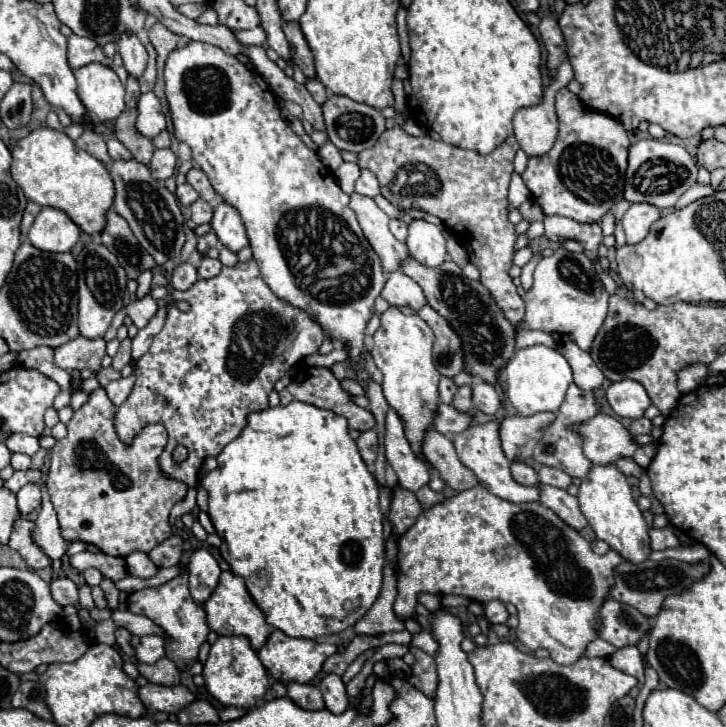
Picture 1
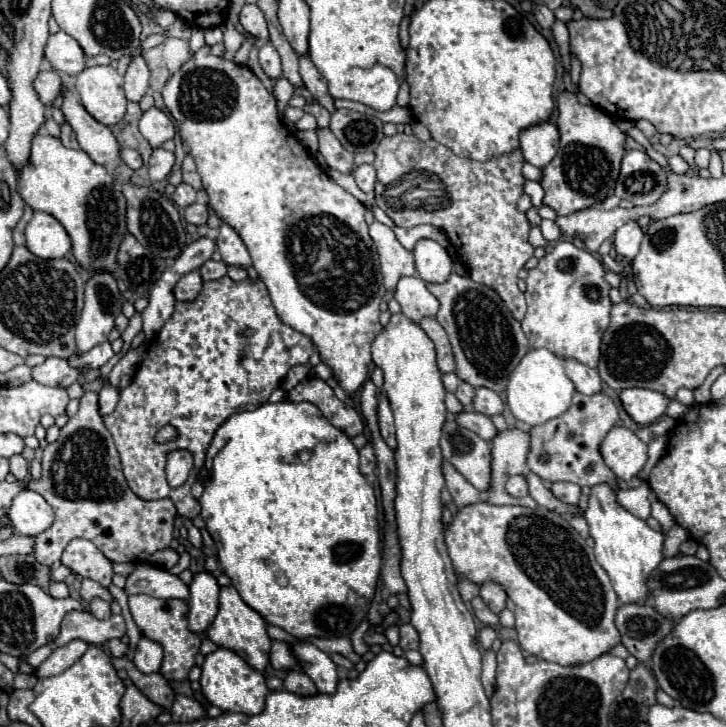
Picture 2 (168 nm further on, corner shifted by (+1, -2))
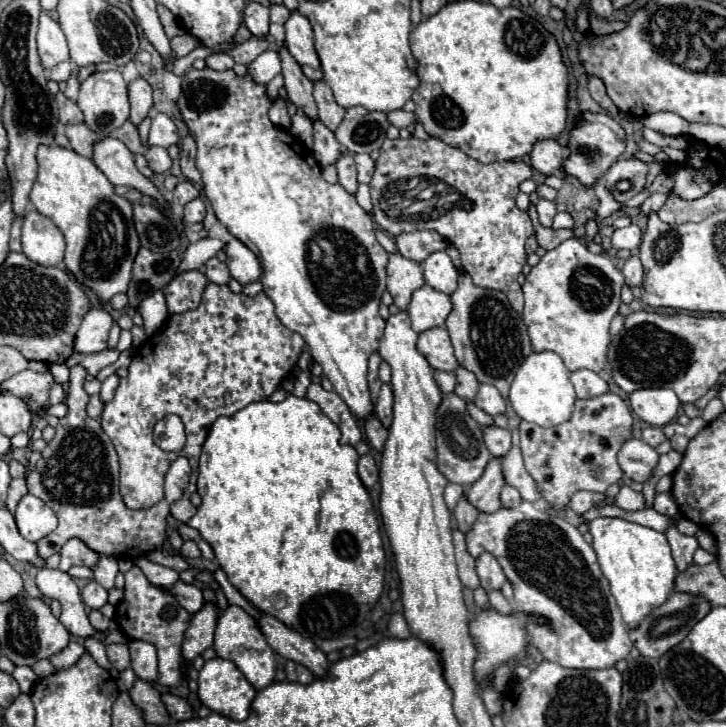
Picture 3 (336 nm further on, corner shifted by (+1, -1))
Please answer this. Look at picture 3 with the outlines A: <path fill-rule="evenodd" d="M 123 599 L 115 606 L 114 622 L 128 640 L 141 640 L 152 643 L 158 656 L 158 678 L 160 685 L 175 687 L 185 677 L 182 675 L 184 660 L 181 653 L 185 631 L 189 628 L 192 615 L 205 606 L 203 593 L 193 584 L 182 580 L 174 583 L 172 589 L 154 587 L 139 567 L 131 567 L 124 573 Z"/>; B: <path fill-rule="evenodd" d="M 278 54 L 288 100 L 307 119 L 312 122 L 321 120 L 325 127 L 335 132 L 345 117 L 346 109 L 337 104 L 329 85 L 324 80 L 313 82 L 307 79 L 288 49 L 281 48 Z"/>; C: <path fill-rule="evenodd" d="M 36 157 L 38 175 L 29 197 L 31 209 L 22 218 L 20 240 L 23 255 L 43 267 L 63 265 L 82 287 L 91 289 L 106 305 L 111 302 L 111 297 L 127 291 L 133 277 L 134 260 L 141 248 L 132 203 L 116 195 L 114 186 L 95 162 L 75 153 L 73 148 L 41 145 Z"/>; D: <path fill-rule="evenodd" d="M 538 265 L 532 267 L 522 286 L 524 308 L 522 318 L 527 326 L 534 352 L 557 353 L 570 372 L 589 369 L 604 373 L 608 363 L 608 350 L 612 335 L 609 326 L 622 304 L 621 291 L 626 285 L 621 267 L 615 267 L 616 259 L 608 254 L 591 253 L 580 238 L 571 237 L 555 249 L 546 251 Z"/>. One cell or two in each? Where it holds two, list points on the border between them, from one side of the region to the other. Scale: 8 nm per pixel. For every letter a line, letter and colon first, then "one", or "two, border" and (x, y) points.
A: two, border (171, 589), (170, 591), (174, 598), (192, 614)
B: two, border (314, 82), (312, 94), (317, 107), (318, 119)
C: two, border (31, 209), (33, 208), (44, 214), (63, 235), (65, 242), (63, 264)
D: one

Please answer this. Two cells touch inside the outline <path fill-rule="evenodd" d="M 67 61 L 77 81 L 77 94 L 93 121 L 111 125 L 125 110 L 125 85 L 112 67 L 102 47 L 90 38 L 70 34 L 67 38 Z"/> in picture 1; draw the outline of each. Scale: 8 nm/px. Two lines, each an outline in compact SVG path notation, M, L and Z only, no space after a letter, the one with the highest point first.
M70 34L67 38L67 61L70 68L76 71L77 68L92 63L112 66L113 60L106 57L102 47L96 41L77 36L77 34Z
M86 64L73 71L77 94L93 121L111 125L125 110L125 85L112 66Z

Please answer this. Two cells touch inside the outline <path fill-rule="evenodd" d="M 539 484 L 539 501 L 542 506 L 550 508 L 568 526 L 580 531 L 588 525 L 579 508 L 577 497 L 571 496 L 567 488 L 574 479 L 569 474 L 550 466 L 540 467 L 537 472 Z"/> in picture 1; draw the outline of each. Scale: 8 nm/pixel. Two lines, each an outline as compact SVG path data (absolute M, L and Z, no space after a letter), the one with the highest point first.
M550 466L540 467L537 475L539 483L561 488L561 490L567 490L567 488L575 482L574 479L571 478L569 474L566 474L566 472L563 472L563 470L558 470Z
M539 483L539 501L542 506L550 508L568 526L580 531L588 525L579 508L577 497L571 496L567 490Z

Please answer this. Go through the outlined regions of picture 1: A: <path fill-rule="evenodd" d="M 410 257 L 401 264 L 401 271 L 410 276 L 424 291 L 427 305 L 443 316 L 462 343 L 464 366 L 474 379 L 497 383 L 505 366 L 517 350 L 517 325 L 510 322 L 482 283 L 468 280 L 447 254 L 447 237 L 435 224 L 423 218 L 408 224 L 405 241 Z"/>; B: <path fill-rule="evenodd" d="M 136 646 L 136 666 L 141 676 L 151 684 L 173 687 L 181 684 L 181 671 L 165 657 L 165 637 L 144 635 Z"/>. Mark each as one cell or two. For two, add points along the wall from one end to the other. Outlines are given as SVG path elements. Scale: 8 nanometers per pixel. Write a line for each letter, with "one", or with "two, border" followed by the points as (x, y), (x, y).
A: two, border (410, 257), (429, 267), (436, 267), (448, 259)
B: two, border (164, 657), (160, 657), (153, 663), (136, 662)

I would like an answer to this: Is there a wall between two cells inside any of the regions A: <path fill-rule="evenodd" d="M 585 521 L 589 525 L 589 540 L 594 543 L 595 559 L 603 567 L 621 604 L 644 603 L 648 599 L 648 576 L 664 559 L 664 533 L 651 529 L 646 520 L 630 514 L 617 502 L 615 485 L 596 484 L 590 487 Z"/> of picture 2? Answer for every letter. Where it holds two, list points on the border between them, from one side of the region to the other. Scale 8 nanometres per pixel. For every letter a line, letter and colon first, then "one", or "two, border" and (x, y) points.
A: one

